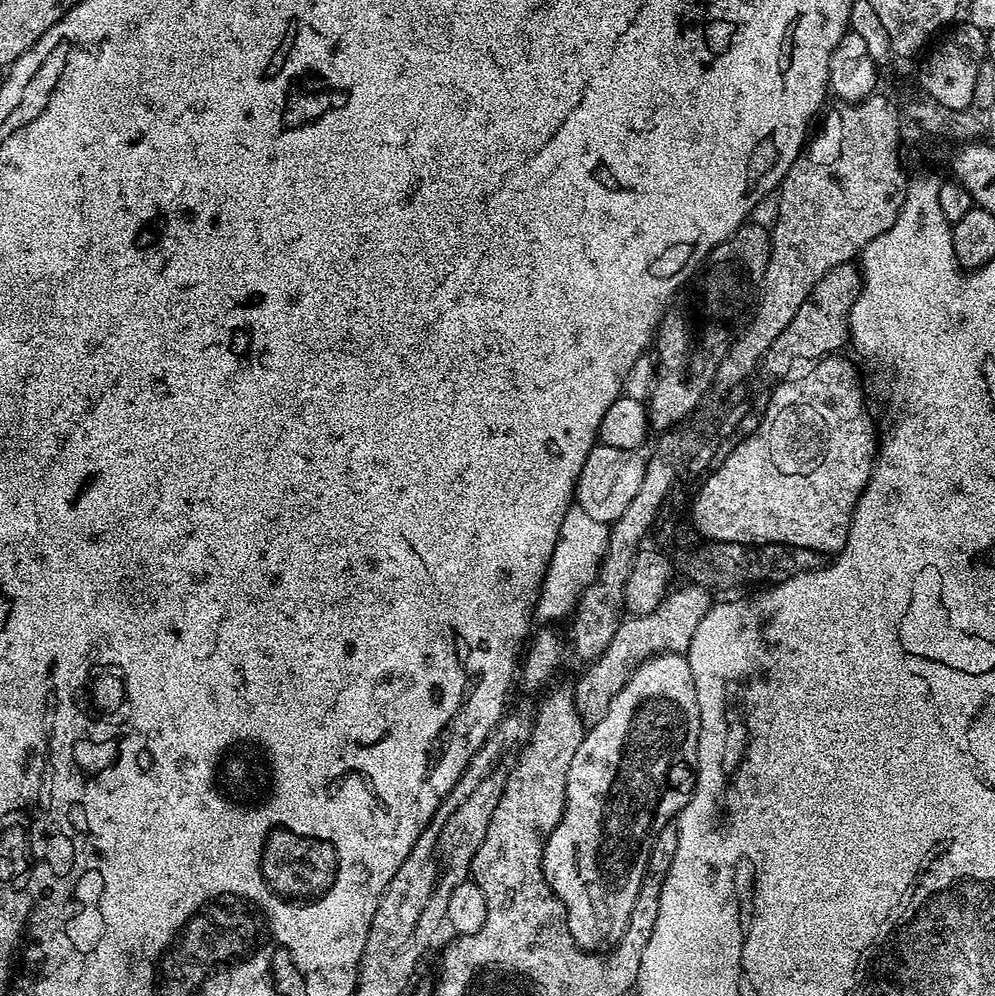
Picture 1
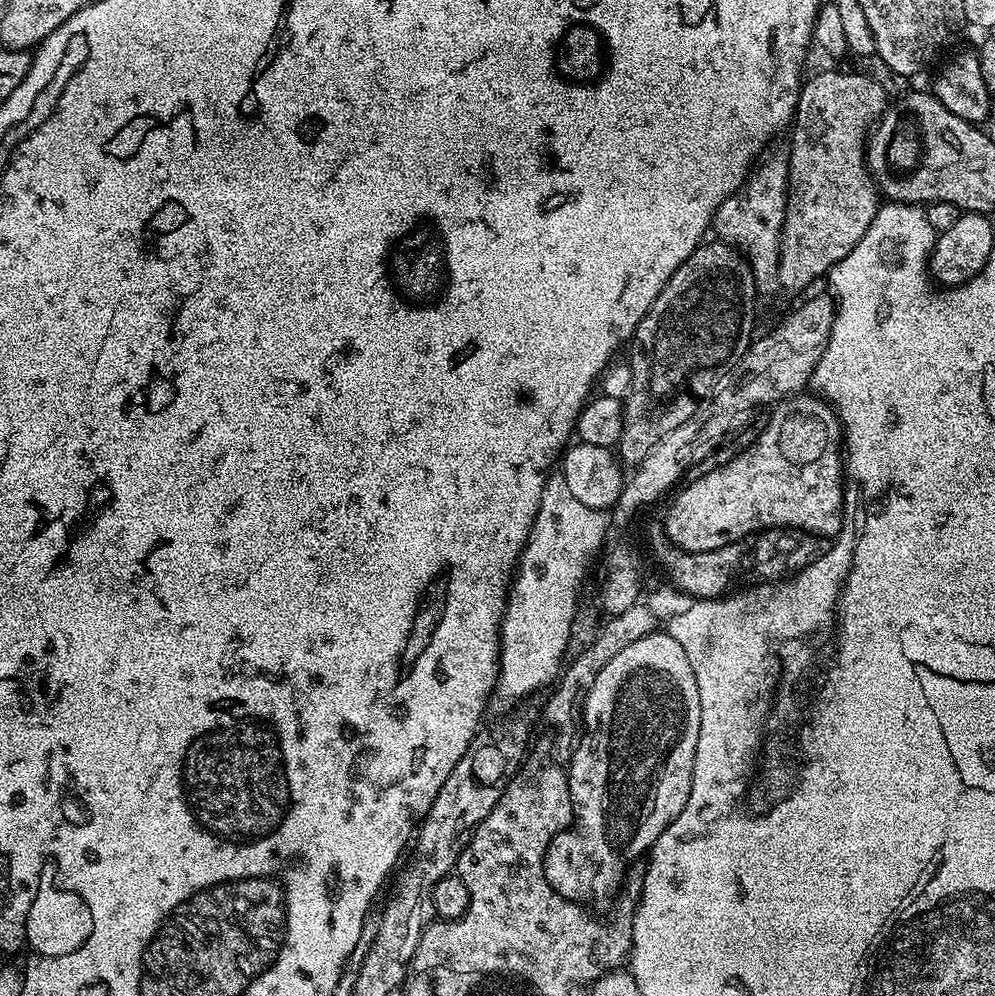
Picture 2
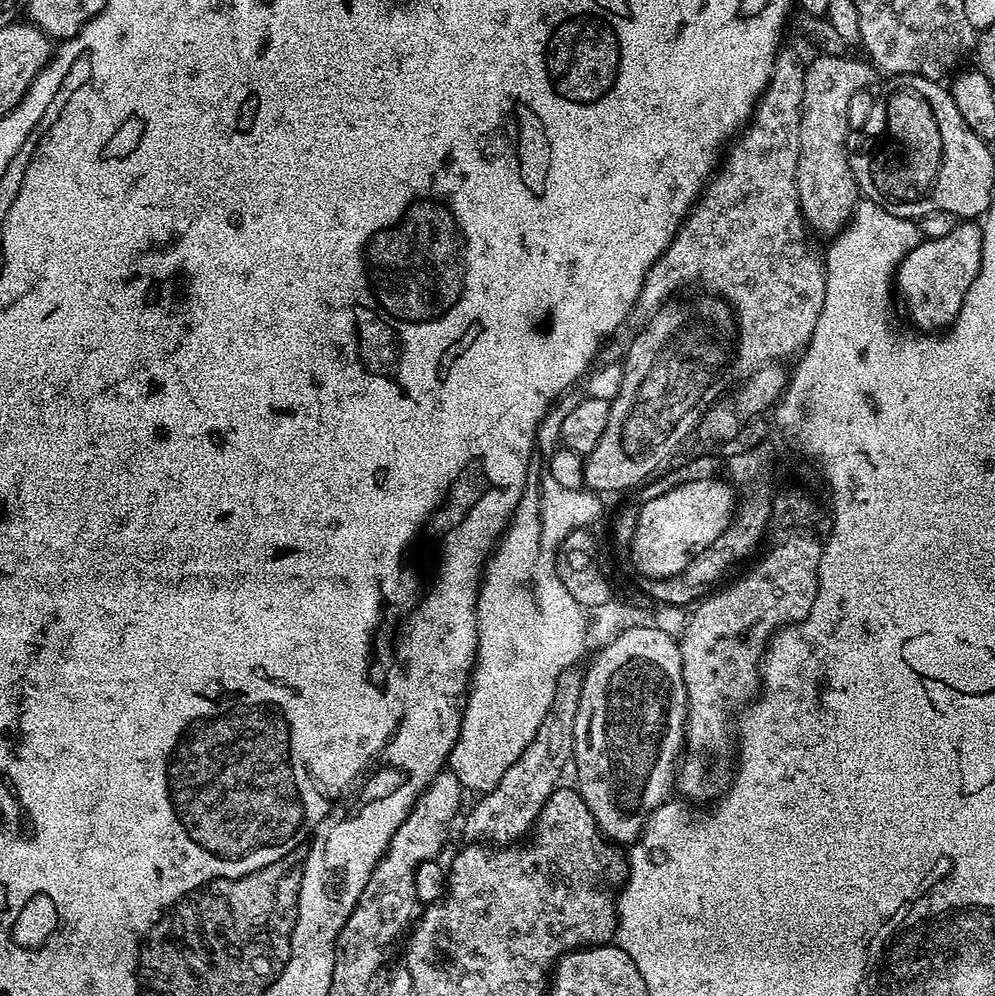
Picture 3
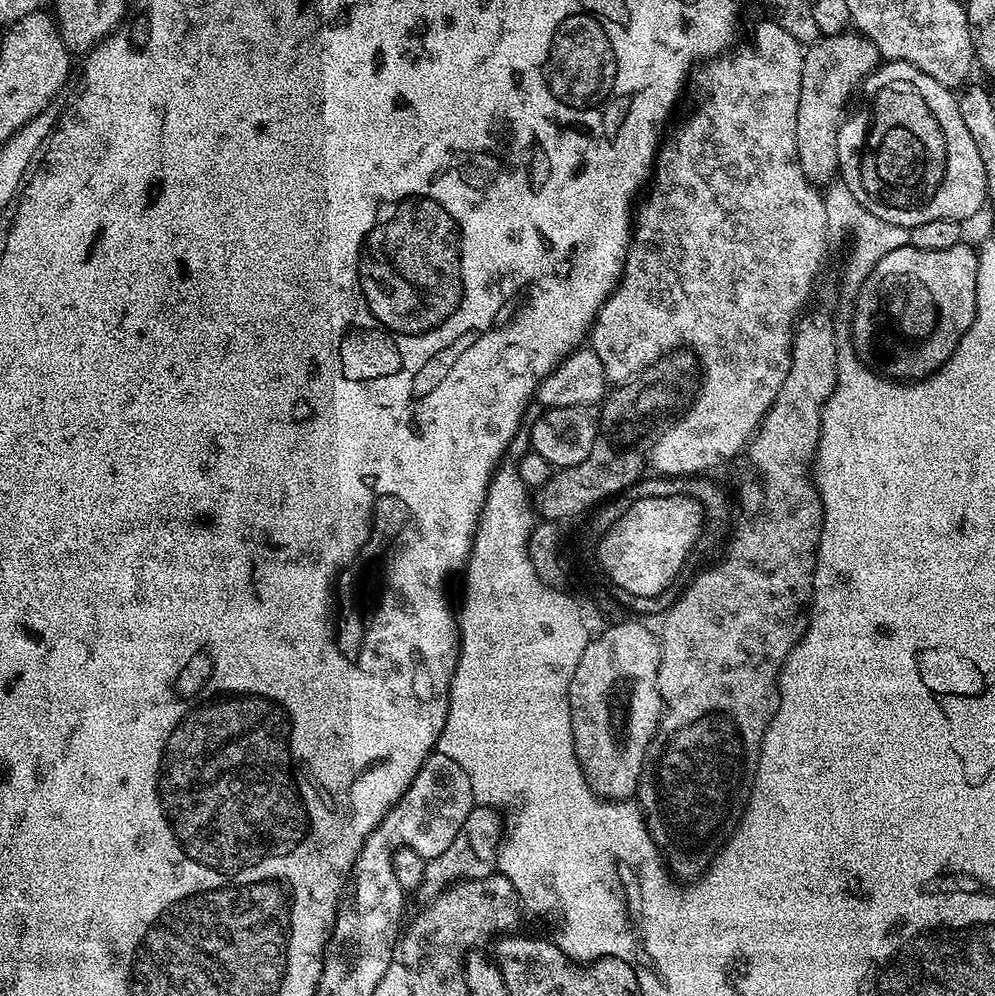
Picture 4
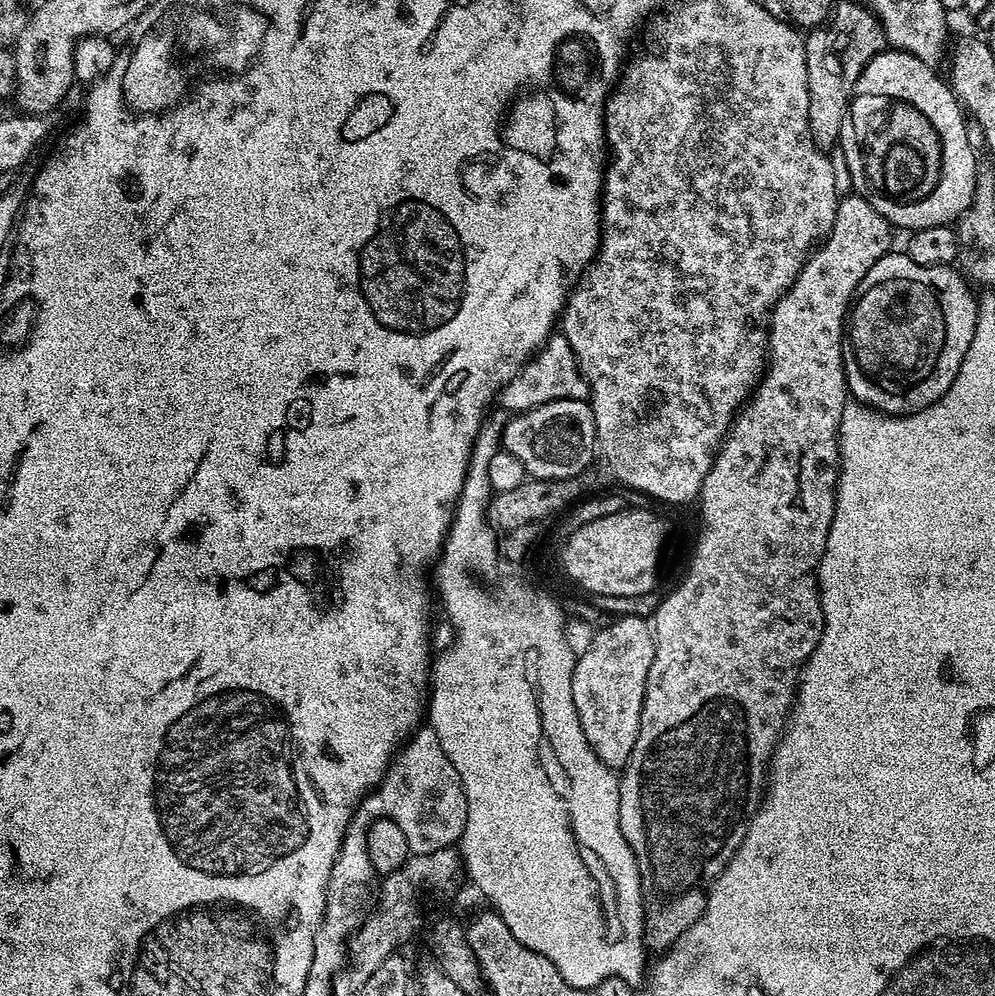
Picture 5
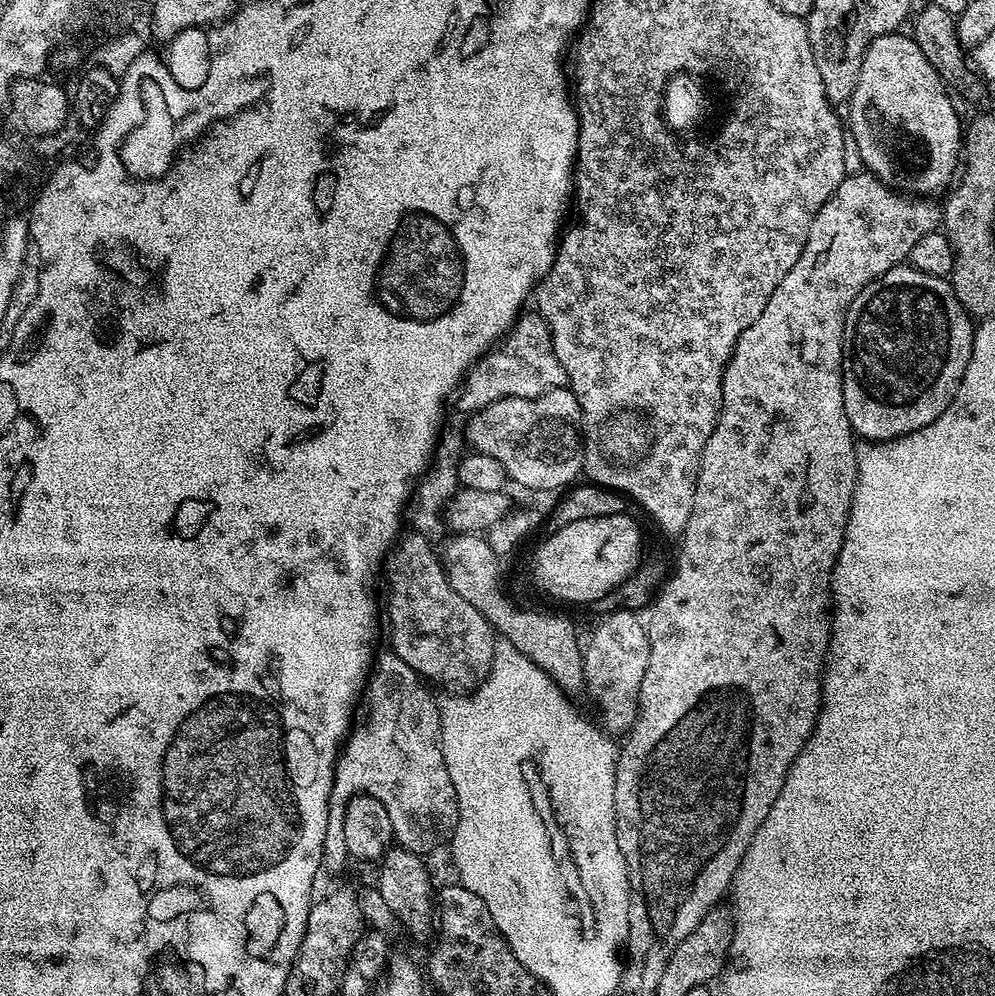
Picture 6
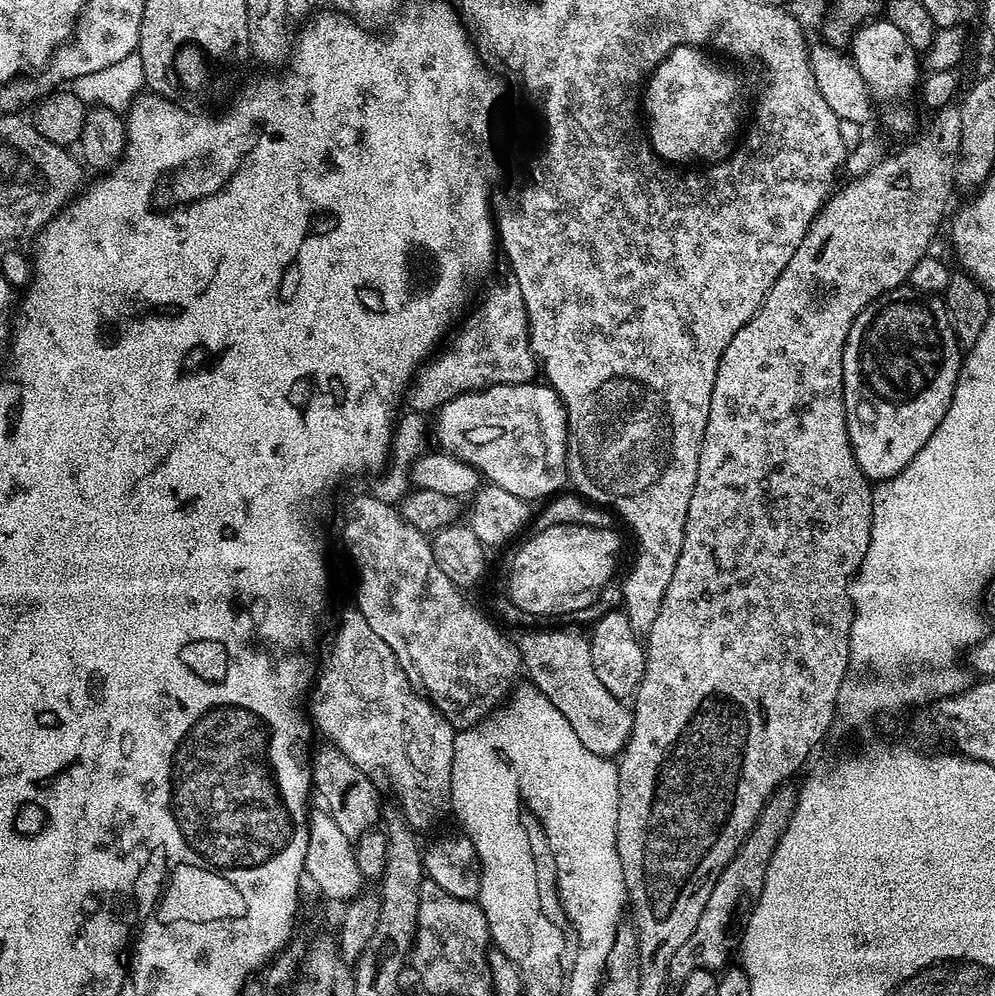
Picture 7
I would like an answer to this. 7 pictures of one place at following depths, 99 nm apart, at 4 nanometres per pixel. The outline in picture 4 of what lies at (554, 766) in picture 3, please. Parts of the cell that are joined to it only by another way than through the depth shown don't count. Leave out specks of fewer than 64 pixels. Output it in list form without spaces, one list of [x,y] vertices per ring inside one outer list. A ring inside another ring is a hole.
[[[475,805],[466,820],[462,822],[461,829],[454,834],[453,841],[446,846],[446,850],[425,863],[419,893],[431,898],[458,880],[477,880],[493,875],[497,869],[496,860],[500,841],[504,836],[504,821],[502,822],[500,816],[501,813],[497,809],[488,805]]]

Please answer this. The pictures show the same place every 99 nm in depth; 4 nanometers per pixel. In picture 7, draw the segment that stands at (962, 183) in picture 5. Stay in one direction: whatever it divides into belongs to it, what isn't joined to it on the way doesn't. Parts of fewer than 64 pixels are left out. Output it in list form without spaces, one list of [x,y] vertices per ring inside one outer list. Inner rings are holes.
[[[876,18],[857,28],[850,45],[850,58],[877,99],[908,96],[911,92],[913,95],[922,80],[922,60],[917,49],[910,46],[906,34],[887,18]]]

